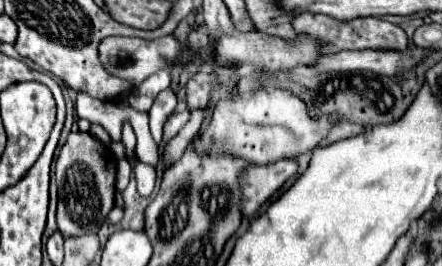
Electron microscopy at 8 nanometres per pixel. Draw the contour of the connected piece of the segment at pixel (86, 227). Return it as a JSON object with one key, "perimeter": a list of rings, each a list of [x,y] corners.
{"perimeter":[[[69,133],[65,145],[57,157],[57,225],[63,237],[77,237],[87,233],[97,233],[105,223],[107,213],[115,207],[115,179],[117,179],[117,159],[111,149],[93,137],[91,133]]]}

